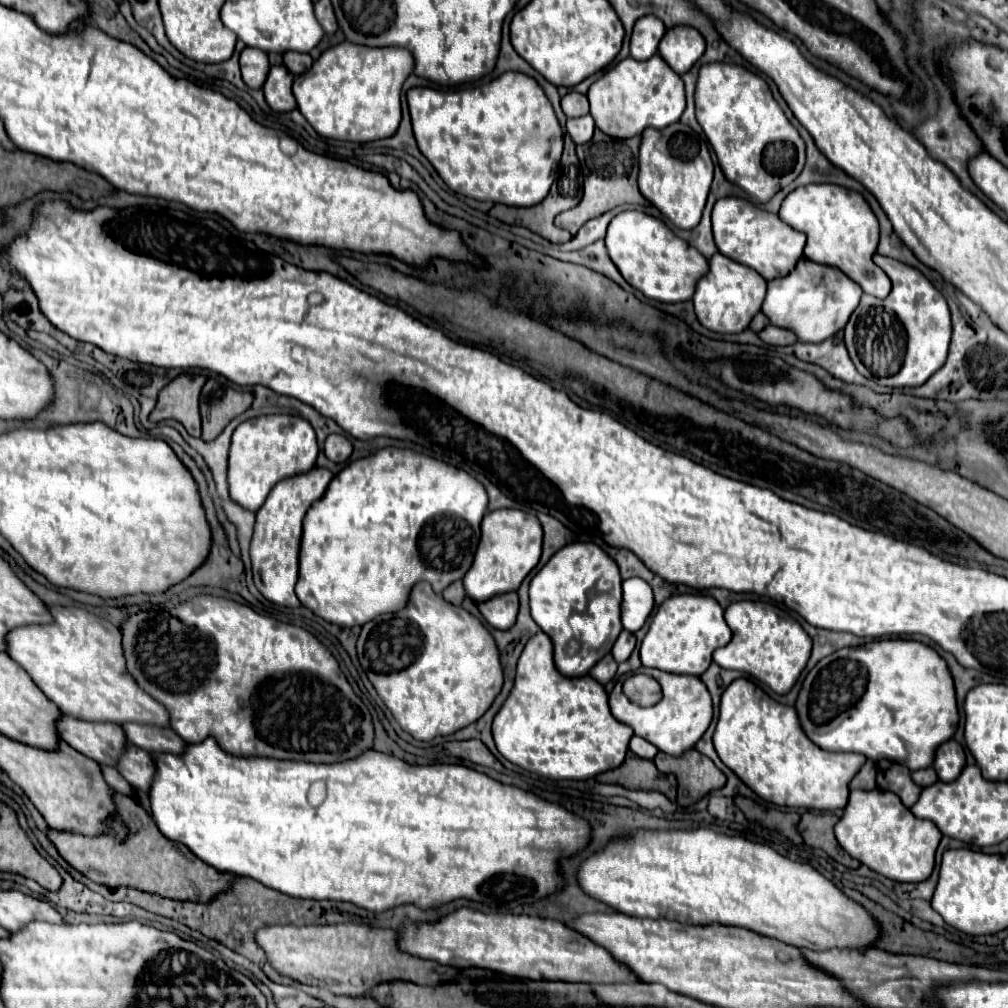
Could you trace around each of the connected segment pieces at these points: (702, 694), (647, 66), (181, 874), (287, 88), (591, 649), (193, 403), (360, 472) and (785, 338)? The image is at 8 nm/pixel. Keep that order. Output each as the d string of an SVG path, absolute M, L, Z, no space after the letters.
M641 666L639 672L645 672L645 674L653 676L661 684L661 688L663 688L661 702L657 702L655 706L643 708L643 706L635 704L633 700L629 700L621 692L621 682L617 682L615 688L609 694L611 712L619 722L631 726L637 736L643 736L645 740L651 740L651 744L655 744L661 752L681 756L685 750L689 750L697 744L697 740L705 734L705 730L711 724L713 706L711 706L711 696L709 696L707 686L697 676L671 674L671 672L645 668L645 666Z
M655 54L639 62L625 58L595 80L587 92L595 126L611 138L631 138L645 128L665 128L677 122L685 110L685 90L679 74L667 68L667 62Z
M113 790L113 802L121 824L127 828L127 838L119 840L115 832L101 832L97 836L83 836L77 832L65 830L47 830L47 838L55 844L57 852L79 872L87 874L93 882L107 884L109 888L117 886L135 886L147 892L159 892L161 896L201 900L207 902L219 888L227 888L231 874L219 872L209 864L201 862L187 846L167 840L153 818L129 796Z
M273 66L267 82L263 84L263 94L271 110L275 112L291 112L297 104L291 94L291 84L293 84L293 74L287 72L285 66Z
M593 542L563 546L533 576L529 606L537 626L553 640L555 666L563 676L585 676L611 652L621 632L621 576L615 560Z
M181 374L171 380L161 392L155 410L149 414L151 422L165 418L179 420L185 430L199 438L201 436L201 416L199 416L199 392L205 384L203 374Z
M381 448L379 452L359 458L355 462L351 462L347 468L343 468L329 484L327 492L323 494L323 498L319 498L307 512L305 522L303 522L303 538L301 538L301 552L299 552L299 582L295 586L297 598L301 600L303 606L307 606L313 614L321 616L327 622L333 622L337 626L363 626L367 620L373 620L379 614L389 614L389 612L397 612L399 608L403 608L403 604L407 604L407 596L413 588L413 584L425 580L433 586L435 594L441 594L443 588L447 588L451 582L461 580L463 574L469 570L473 556L475 556L475 548L479 542L479 524L485 516L487 510L487 492L483 488L483 484L479 480L475 480L473 476L469 476L465 470L449 466L441 460L435 460L431 456L425 454L417 454L413 450L401 450L401 448Z
M765 326L759 334L757 334L765 344L771 344L771 346L789 346L789 344L795 344L795 334L793 332L785 332L783 328L775 328L775 326Z

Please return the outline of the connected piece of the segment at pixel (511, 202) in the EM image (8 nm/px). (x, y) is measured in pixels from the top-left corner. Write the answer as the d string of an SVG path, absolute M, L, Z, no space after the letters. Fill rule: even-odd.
M505 72L487 84L461 88L457 94L441 94L431 88L414 87L407 92L407 104L421 154L433 164L437 174L453 192L507 206L535 206L549 194L561 160L565 132L543 88L531 76L523 72ZM479 142L485 144L483 150L479 150Z

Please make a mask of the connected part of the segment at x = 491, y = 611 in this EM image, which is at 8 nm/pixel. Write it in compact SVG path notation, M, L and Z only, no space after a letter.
M507 592L507 594L493 596L485 602L479 602L477 608L493 628L507 630L515 624L515 618L517 618L517 610L519 610L517 592Z

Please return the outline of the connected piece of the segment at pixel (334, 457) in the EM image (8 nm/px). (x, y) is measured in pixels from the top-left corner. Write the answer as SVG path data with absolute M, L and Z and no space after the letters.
M331 434L331 436L327 436L327 440L325 440L323 452L325 452L325 456L327 456L331 462L345 462L345 460L351 456L353 446L351 446L351 442L349 442L345 436L341 436L341 434Z

